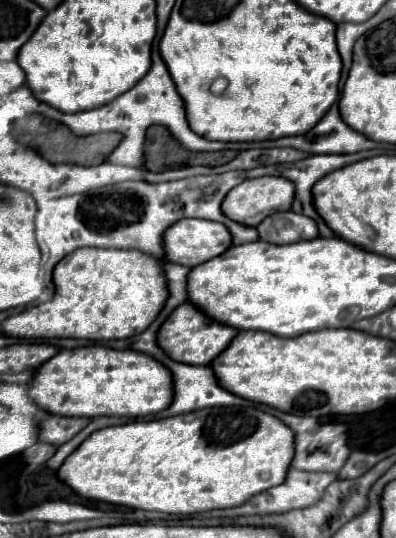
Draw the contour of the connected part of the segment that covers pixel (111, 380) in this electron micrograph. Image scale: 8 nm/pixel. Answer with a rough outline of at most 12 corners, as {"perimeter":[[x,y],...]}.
{"perimeter":[[103,345],[45,361],[29,395],[53,415],[147,417],[173,375]]}

